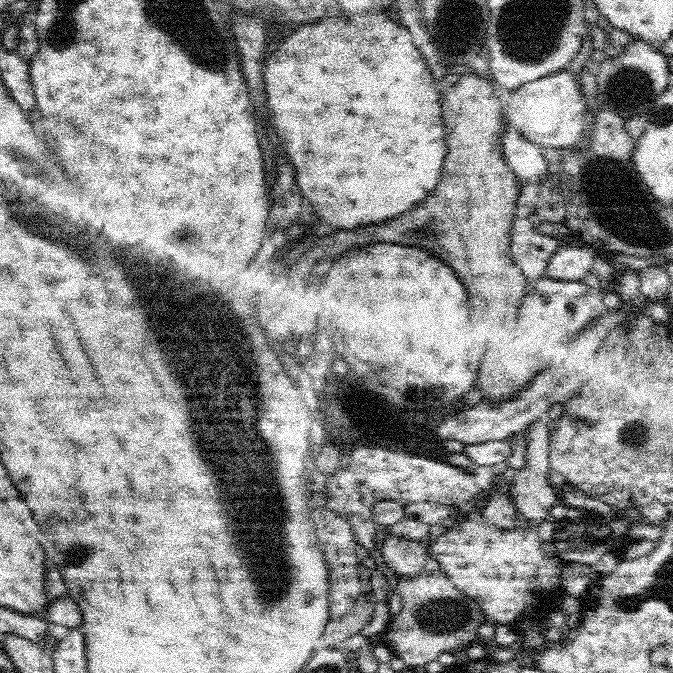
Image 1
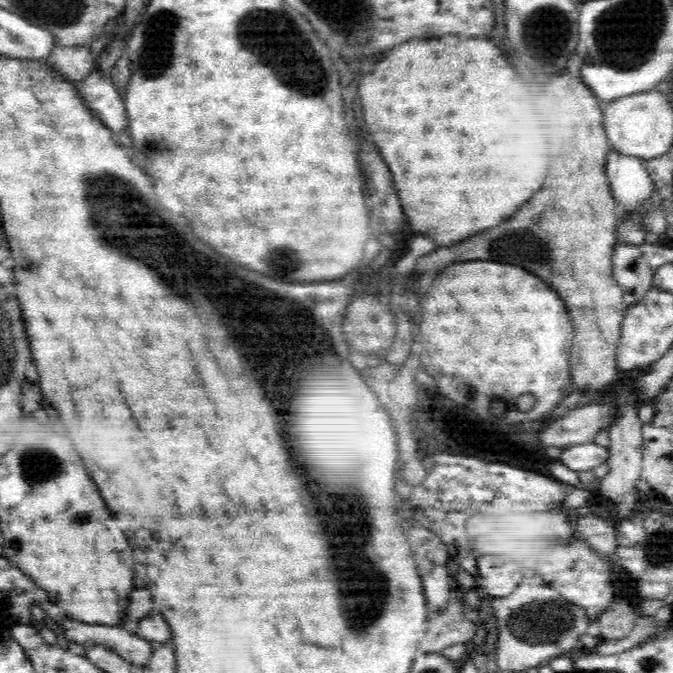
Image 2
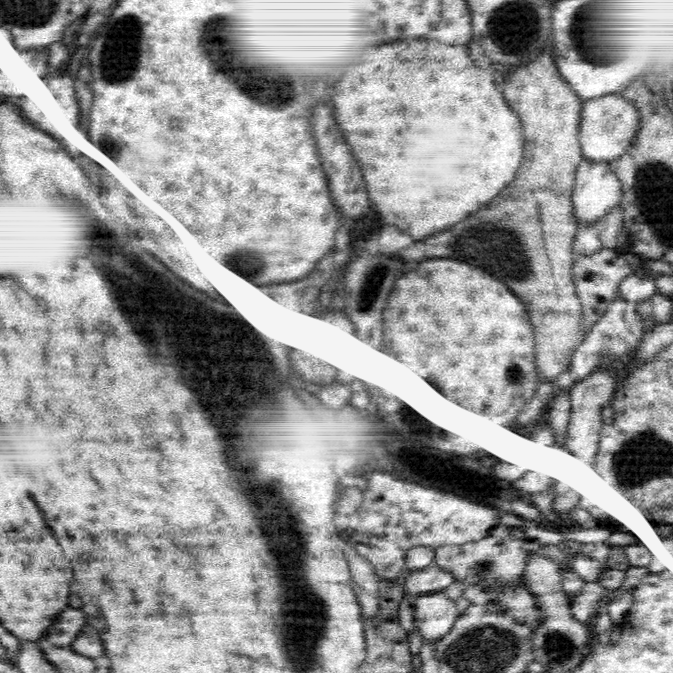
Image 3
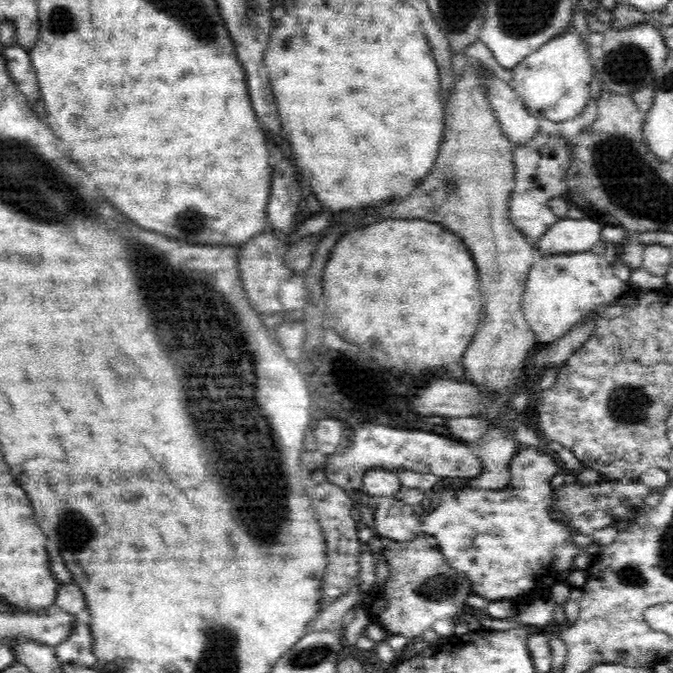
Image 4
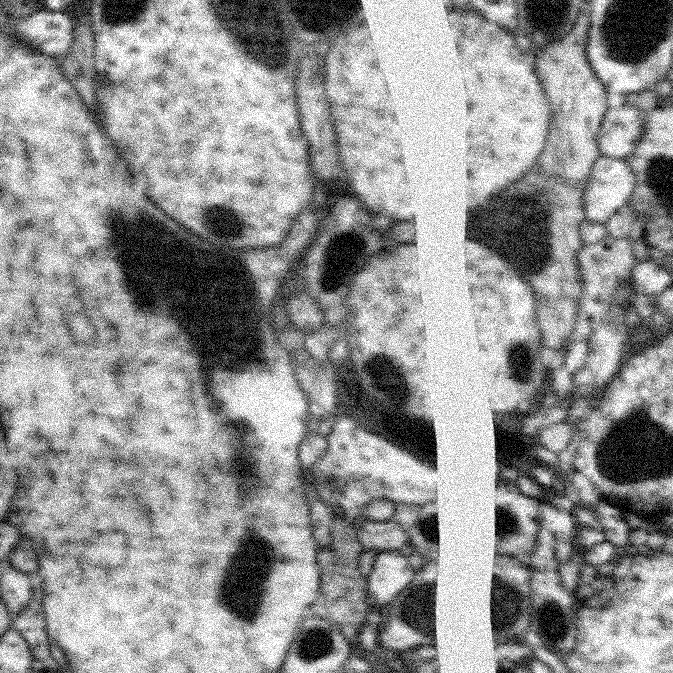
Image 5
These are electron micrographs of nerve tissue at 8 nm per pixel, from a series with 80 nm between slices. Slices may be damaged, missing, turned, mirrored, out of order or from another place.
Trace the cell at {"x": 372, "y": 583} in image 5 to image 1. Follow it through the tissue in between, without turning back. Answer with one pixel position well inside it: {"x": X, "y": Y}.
{"x": 403, "y": 557}

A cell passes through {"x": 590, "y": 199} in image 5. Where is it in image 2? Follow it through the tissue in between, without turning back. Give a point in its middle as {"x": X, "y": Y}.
{"x": 627, "y": 178}

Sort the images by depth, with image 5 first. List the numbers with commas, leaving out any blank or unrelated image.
5, 3, 2, 1, 4

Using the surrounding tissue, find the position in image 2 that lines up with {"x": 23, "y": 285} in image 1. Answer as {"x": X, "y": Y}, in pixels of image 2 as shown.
{"x": 109, "y": 303}

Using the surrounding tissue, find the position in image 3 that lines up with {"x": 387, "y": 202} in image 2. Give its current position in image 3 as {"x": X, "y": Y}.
{"x": 354, "y": 197}

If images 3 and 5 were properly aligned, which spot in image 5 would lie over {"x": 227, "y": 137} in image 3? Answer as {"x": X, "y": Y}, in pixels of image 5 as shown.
{"x": 223, "y": 84}

